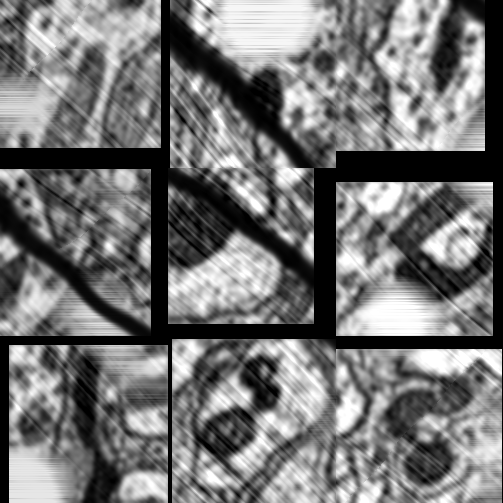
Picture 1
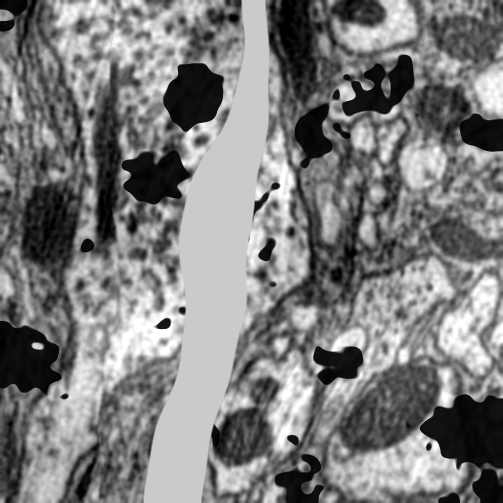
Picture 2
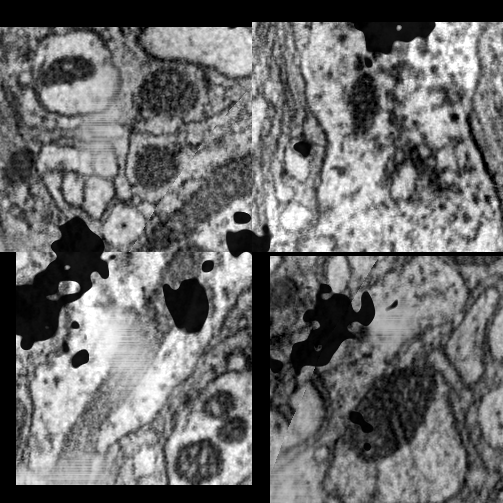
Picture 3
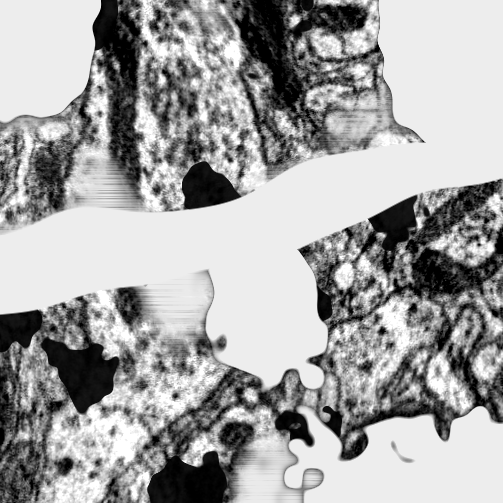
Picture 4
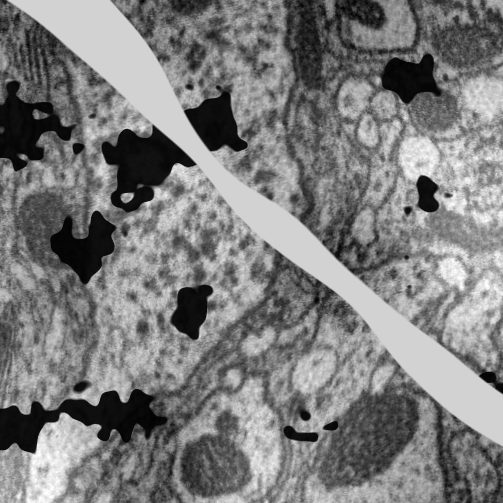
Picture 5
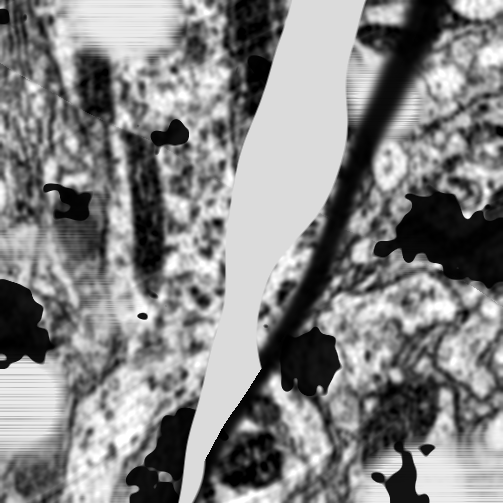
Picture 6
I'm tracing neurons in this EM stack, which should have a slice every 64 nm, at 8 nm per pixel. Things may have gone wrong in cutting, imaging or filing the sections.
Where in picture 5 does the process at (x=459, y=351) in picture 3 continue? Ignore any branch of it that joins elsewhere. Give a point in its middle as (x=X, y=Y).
(x=470, y=325)

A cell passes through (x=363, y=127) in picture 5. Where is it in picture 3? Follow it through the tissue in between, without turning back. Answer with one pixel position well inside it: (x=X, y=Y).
(x=72, y=183)

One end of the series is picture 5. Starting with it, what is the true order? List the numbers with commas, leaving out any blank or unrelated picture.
5, 2, 6, 4, 1, 3

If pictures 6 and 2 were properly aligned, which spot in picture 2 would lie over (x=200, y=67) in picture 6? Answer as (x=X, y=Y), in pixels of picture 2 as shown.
(x=214, y=60)

